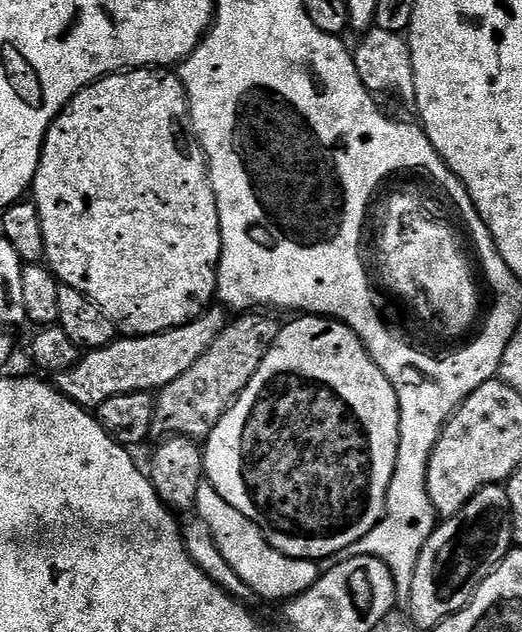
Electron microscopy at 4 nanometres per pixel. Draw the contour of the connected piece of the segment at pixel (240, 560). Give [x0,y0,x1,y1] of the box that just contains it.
[195,483,322,603]

